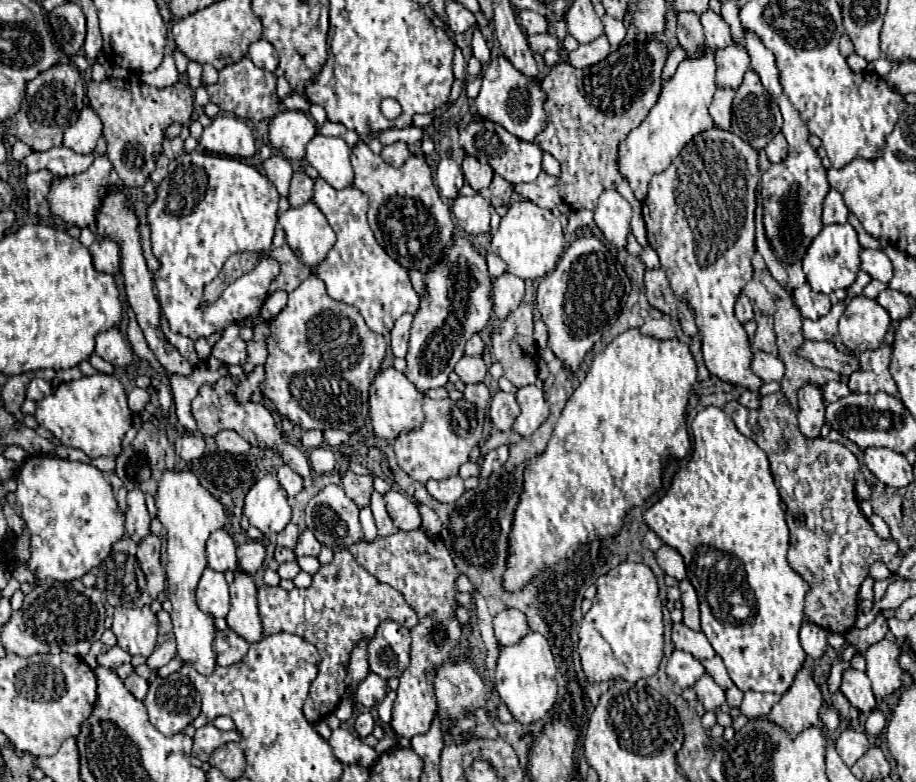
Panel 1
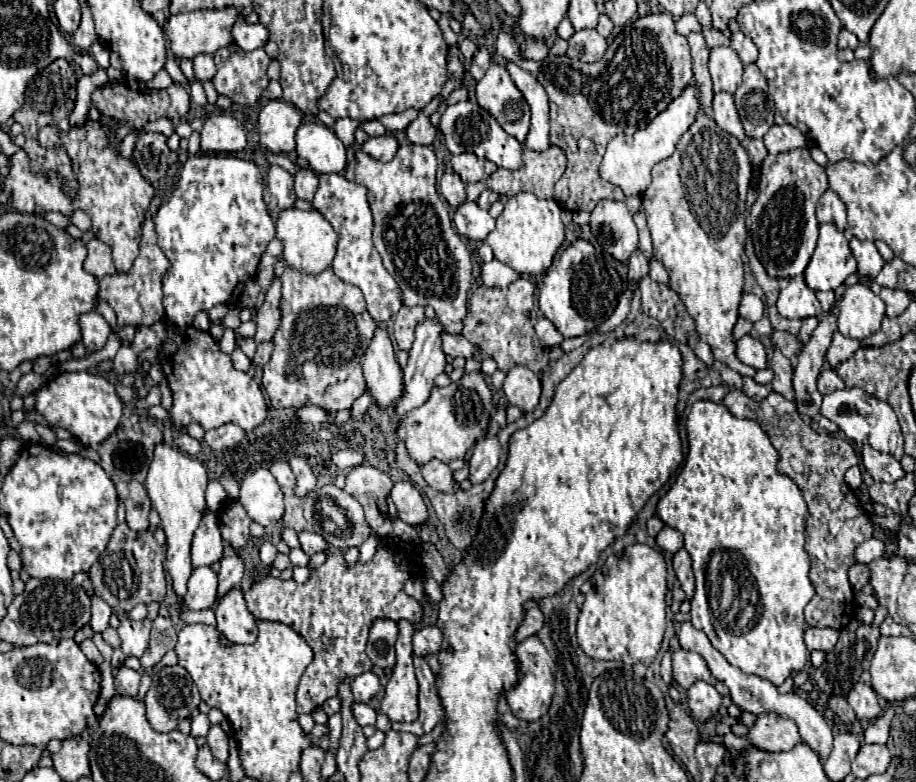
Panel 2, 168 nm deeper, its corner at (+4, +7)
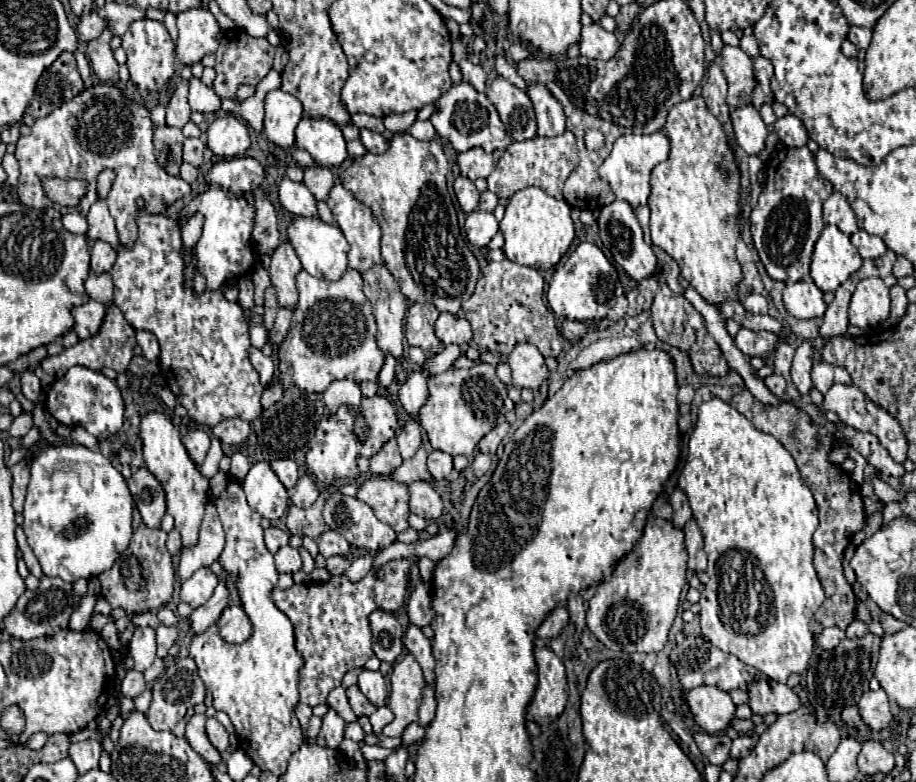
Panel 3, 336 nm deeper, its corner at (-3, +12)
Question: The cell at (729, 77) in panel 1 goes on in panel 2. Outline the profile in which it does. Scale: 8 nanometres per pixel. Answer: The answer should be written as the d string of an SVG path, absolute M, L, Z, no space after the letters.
M732 47L710 49L710 75L716 91L734 93L742 81L742 61Z

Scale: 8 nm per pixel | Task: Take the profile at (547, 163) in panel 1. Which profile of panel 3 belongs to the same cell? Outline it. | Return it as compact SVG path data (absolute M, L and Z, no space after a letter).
M529 84L527 90L535 114L539 136L559 136L565 132L565 114L561 104L553 98L553 94L543 84Z

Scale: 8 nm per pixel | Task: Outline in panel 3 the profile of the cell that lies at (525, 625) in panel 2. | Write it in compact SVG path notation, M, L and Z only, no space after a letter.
M563 604L563 608L557 606L557 608L555 608L547 618L545 618L545 622L539 626L539 630L537 630L537 638L549 640L549 638L559 636L561 630L567 626L567 622L569 622L567 606L565 606L565 604Z

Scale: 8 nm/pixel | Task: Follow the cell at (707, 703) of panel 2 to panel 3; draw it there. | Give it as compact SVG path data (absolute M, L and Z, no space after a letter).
M699 686L687 692L687 704L697 726L709 734L725 732L735 718L731 696L715 686Z

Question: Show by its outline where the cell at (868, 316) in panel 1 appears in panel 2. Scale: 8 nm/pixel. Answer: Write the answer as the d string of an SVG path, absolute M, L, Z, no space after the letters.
M852 285L840 301L838 331L844 337L866 339L880 331L884 319L884 301L874 295L866 285Z

